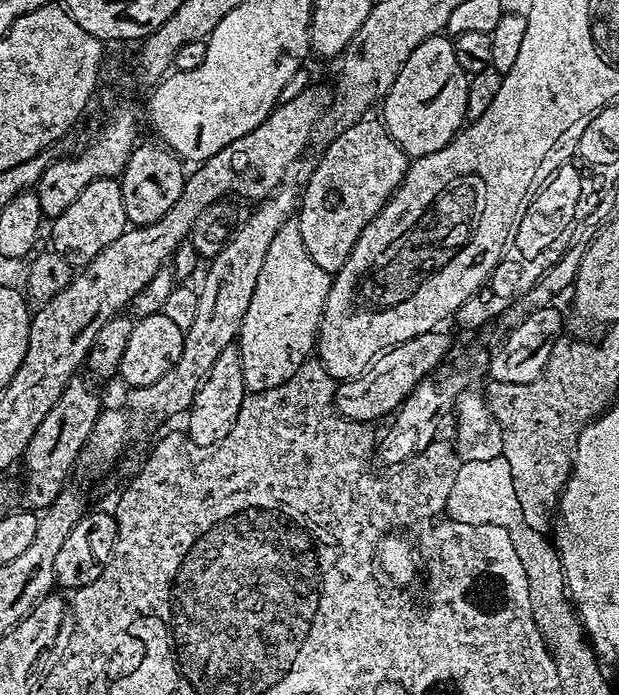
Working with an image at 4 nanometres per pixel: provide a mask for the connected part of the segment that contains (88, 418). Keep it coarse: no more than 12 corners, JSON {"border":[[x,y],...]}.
{"border":[[73,377],[34,432],[22,465],[25,507],[65,491],[102,411]]}

